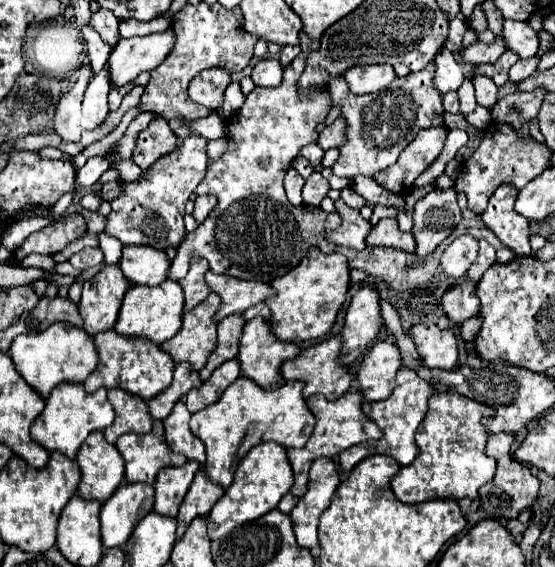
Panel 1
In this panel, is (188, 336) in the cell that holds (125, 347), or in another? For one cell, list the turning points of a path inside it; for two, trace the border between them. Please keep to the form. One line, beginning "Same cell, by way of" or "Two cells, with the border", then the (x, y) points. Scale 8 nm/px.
Two cells, with the border (160, 347), (162, 350), (164, 350), (164, 352), (168, 352), (169, 355), (172, 355), (172, 358), (174, 359), (174, 362), (177, 365)

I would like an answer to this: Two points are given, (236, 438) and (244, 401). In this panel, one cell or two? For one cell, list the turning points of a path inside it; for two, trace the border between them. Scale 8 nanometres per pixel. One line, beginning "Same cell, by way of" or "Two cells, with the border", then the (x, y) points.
Same cell, by way of (250, 414)

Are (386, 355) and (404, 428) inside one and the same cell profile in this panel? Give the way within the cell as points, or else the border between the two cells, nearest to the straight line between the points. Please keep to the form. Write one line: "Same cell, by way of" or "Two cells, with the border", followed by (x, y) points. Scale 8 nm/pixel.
Two cells, with the border (363, 403), (379, 402), (388, 398), (388, 396), (392, 394), (393, 389), (395, 388), (395, 377), (398, 373), (398, 370), (402, 366)

